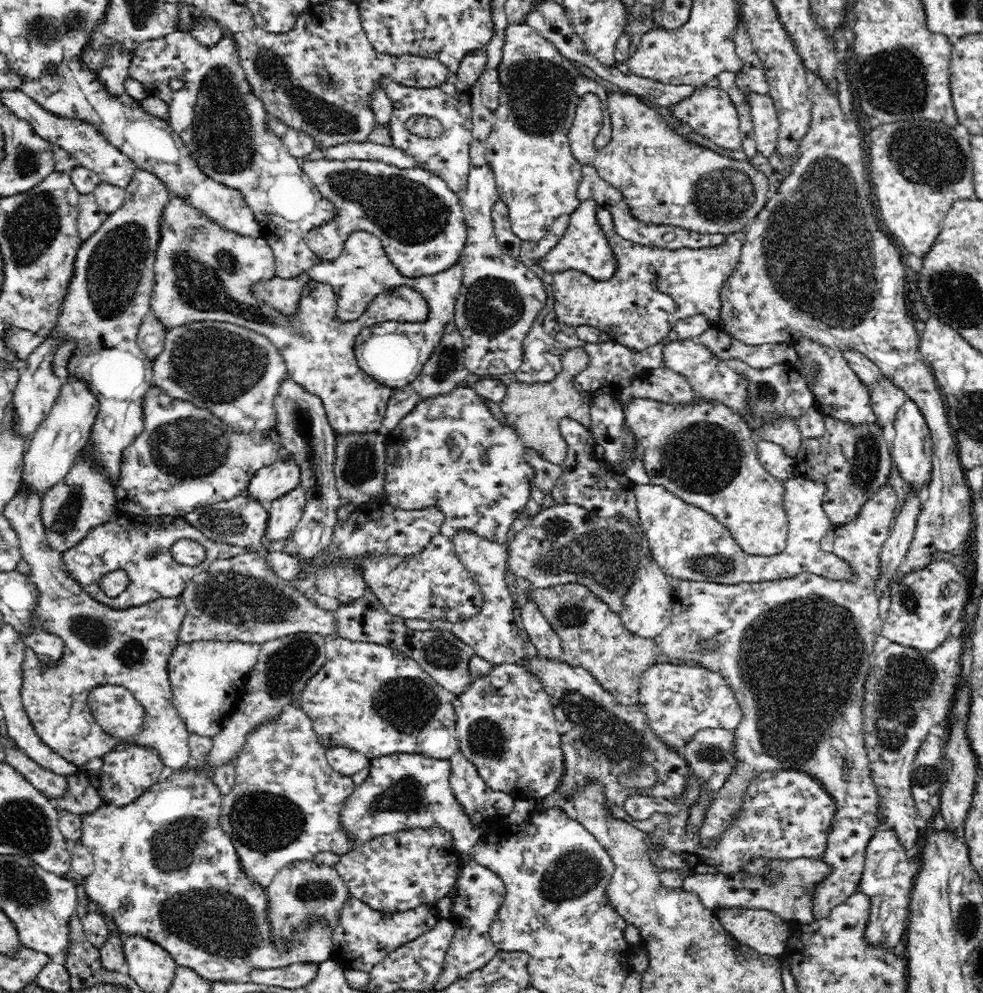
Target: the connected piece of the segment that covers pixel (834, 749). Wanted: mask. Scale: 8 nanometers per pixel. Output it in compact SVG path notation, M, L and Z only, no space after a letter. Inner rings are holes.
M886 485L877 495L874 495L860 511L858 518L854 522L848 524L835 525L830 529L822 540L824 549L832 554L836 554L839 557L844 558L849 562L857 572L857 579L853 583L847 583L844 581L834 581L824 576L819 576L804 570L804 572L798 572L794 576L788 576L788 578L780 580L767 580L761 583L740 583L740 584L716 584L710 581L700 580L686 580L682 576L672 576L671 585L673 586L673 612L670 622L666 625L666 628L662 629L655 636L655 641L661 648L663 654L666 654L671 661L685 664L696 664L698 667L704 667L710 669L712 672L719 672L726 680L730 689L733 690L740 709L742 709L743 718L738 728L735 730L736 737L738 737L738 753L737 757L739 765L737 771L729 776L729 779L723 784L723 789L720 789L717 794L716 803L713 804L713 811L710 812L710 816L707 819L704 828L702 828L701 836L706 841L712 841L718 832L723 828L723 822L731 816L731 813L736 813L739 808L739 797L742 796L743 789L746 788L747 777L750 776L752 769L766 769L766 768L804 768L809 772L817 773L817 776L821 777L821 780L828 784L829 791L837 797L838 803L838 820L833 824L833 832L829 836L829 850L822 856L822 860L828 864L832 864L835 868L830 876L819 886L815 896L815 916L822 917L826 913L830 912L834 905L840 904L850 898L852 894L860 890L860 884L865 869L865 852L867 844L871 839L872 830L878 822L877 809L878 809L878 793L876 785L873 783L871 777L871 770L869 767L869 758L867 757L867 751L865 746L865 737L863 736L863 701L865 698L865 685L866 680L869 677L868 670L870 669L870 654L872 654L873 646L876 638L876 630L874 630L874 622L880 614L879 600L881 599L882 590L879 588L879 584L884 579L884 560L881 560L881 554L885 546L885 542L891 533L892 519L896 514L896 508L898 508L898 497L894 492L894 488L891 485ZM713 636L719 642L720 648L717 651L706 653L706 651L700 651L698 646L698 640L702 640L703 637Z

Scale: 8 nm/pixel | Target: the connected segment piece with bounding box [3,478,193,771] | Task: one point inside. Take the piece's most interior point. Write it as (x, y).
(130, 647)

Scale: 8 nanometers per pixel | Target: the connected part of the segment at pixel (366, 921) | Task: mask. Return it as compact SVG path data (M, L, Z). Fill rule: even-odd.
M349 894L340 909L333 930L331 960L344 970L352 969L369 973L376 964L386 961L392 952L414 942L436 926L442 917L434 903L406 909L402 912L382 912L357 896Z

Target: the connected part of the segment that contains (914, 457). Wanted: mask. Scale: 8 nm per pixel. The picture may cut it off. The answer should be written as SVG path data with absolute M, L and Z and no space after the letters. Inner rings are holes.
M907 397L894 414L895 429L892 460L899 469L902 478L910 485L928 484L933 469L932 433L920 404L913 398Z

